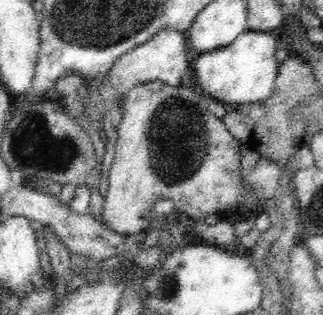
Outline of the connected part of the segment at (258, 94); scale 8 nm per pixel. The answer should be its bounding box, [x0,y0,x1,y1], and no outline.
[195,31,279,104]

